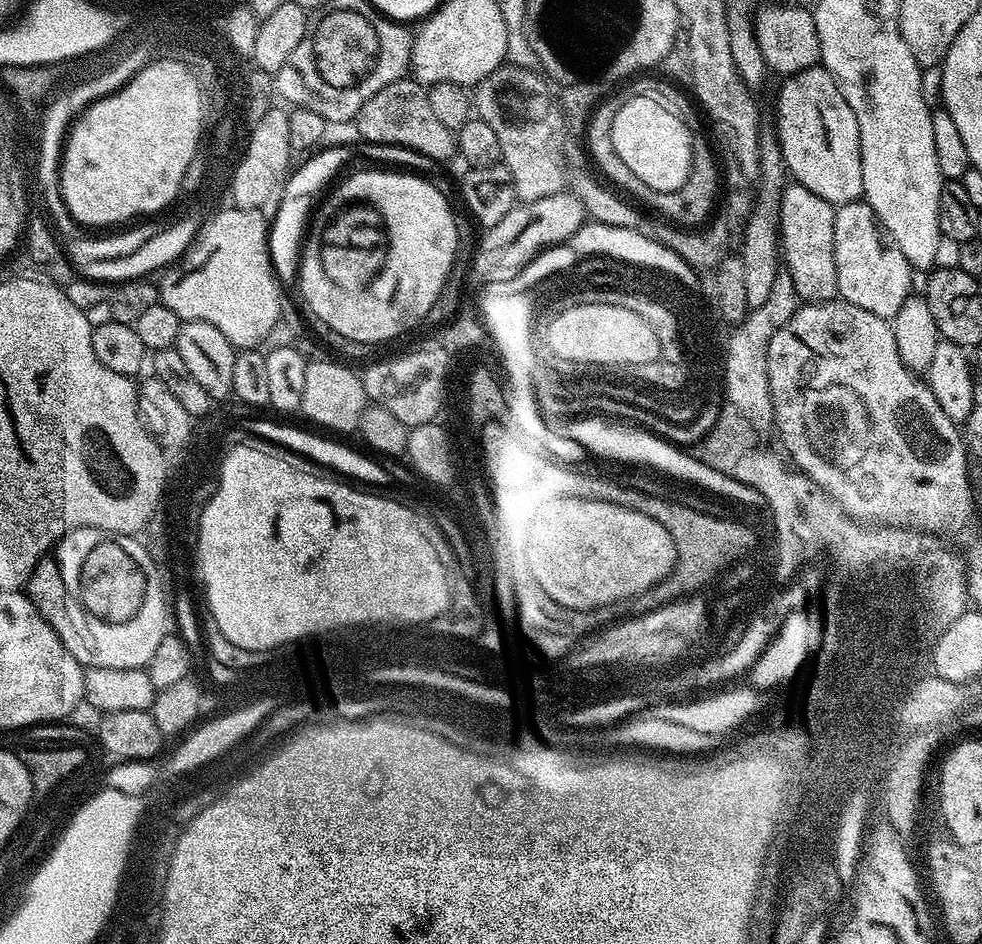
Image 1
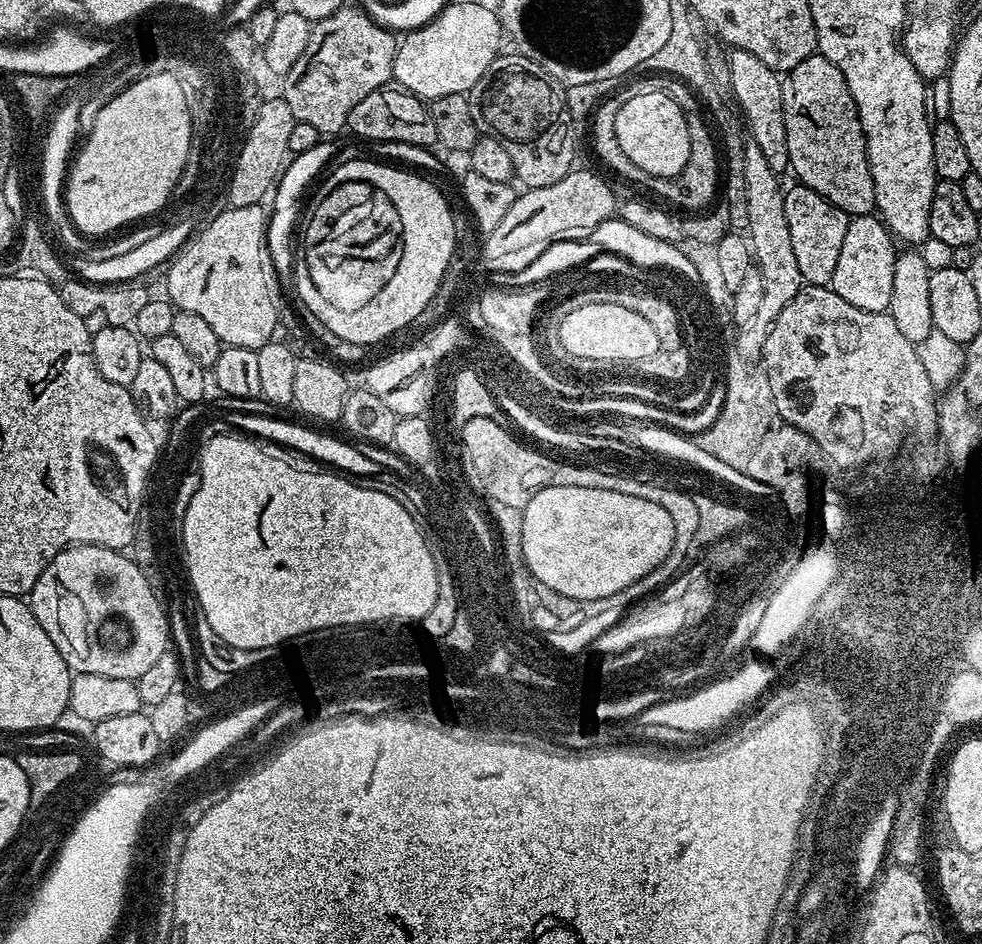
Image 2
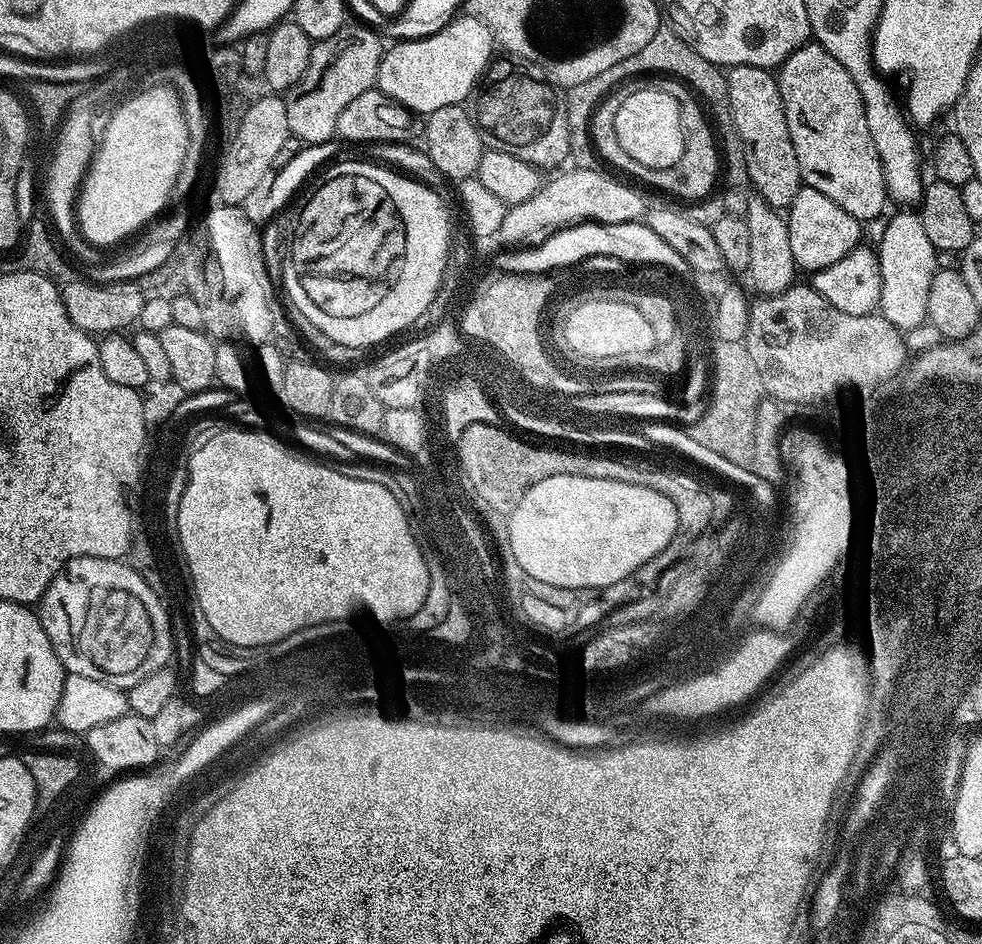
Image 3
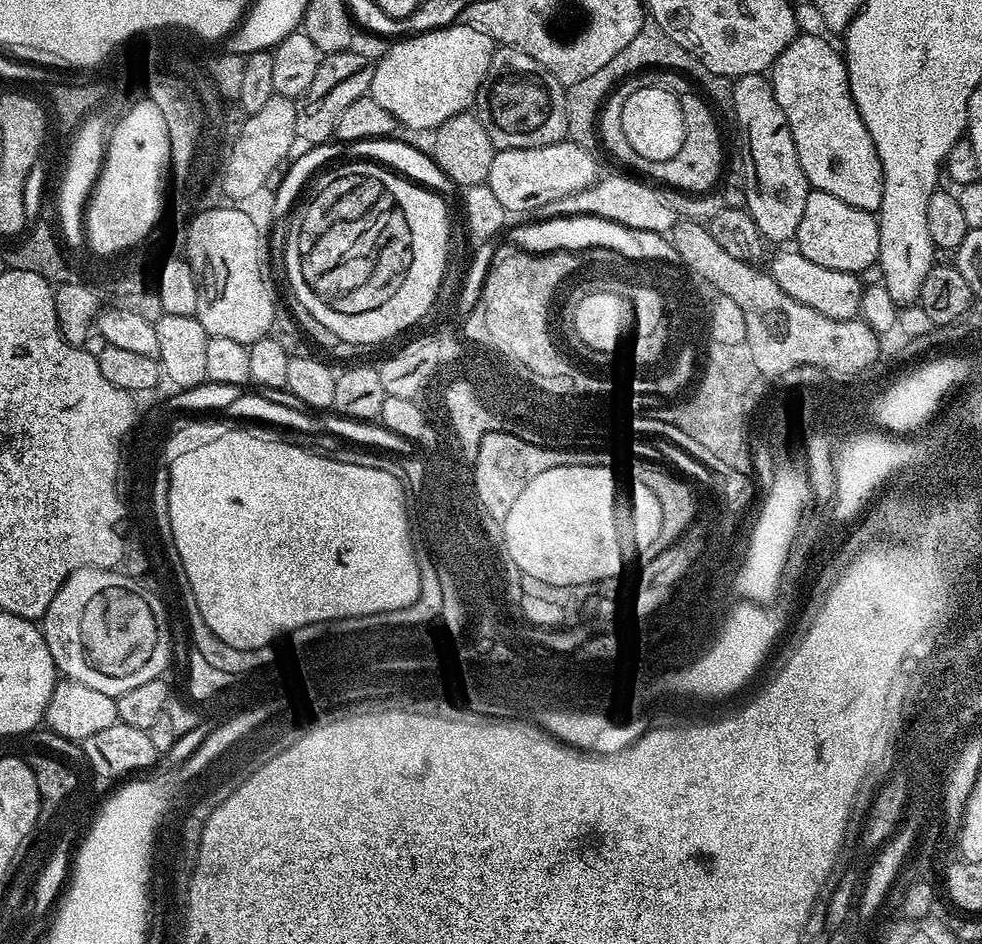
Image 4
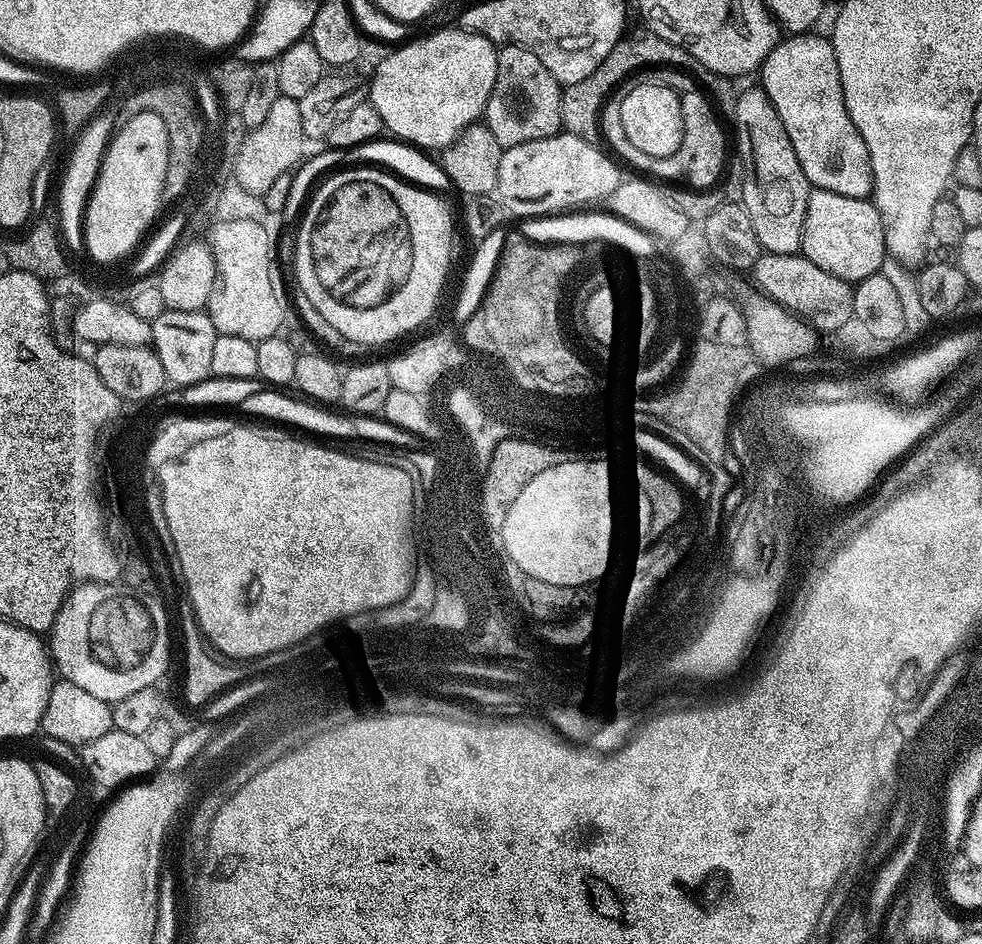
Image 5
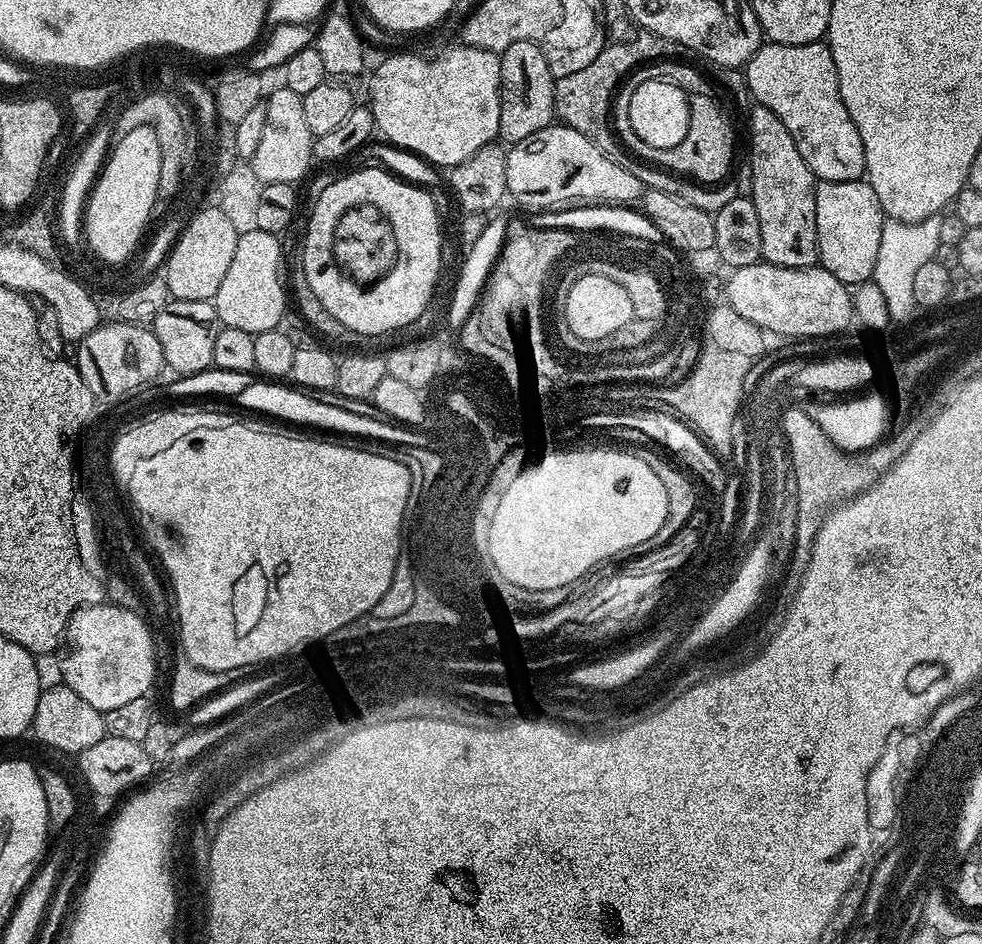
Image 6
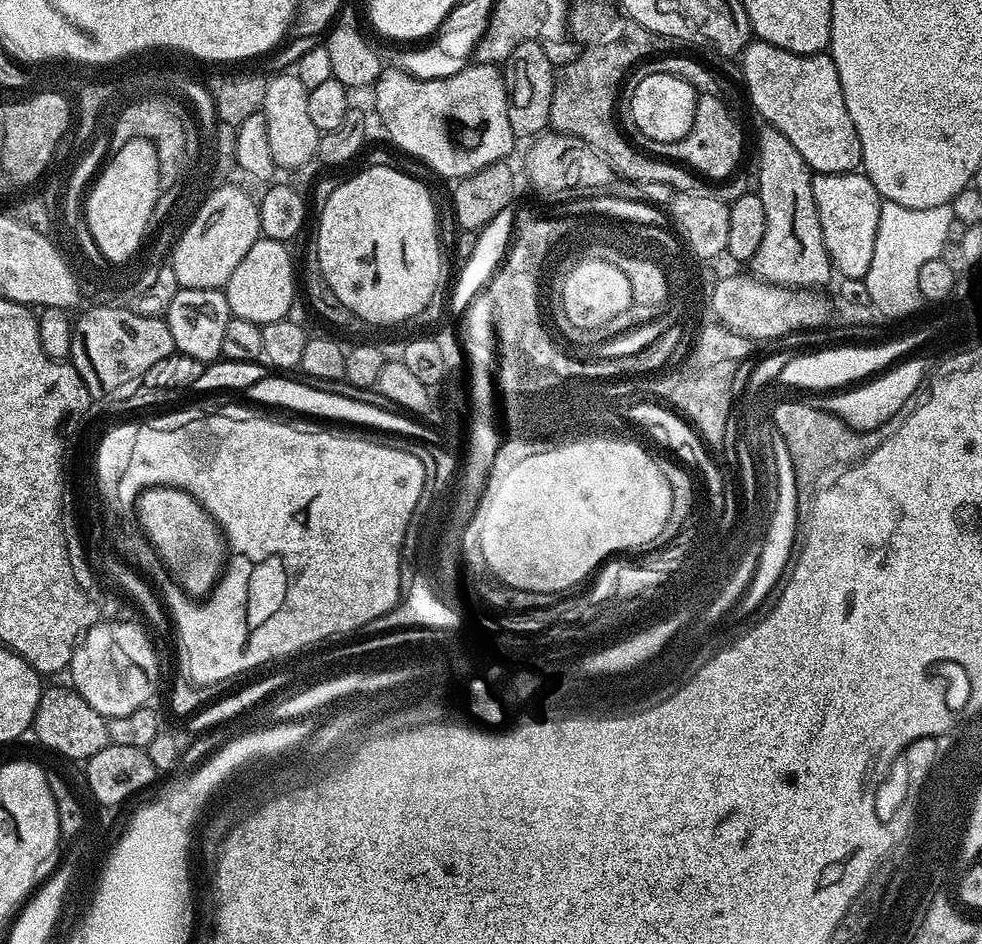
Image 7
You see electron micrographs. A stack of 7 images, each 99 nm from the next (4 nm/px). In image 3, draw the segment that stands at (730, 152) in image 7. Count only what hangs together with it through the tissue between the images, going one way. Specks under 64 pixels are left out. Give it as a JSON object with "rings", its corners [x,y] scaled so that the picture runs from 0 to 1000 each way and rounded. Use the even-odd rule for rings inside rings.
{"rings":[[[618,101],[607,113],[601,137],[601,153],[605,161],[607,157],[608,163],[617,173],[624,174],[628,178],[628,180],[626,179],[628,183],[636,182],[636,184],[631,184],[636,188],[645,186],[645,189],[640,189],[645,192],[653,191],[654,194],[661,195],[662,198],[669,199],[672,203],[681,203],[682,207],[689,208],[692,212],[712,214],[726,207],[725,198],[728,197],[729,190],[732,192],[735,186],[735,164],[726,132],[723,130],[714,107],[708,101],[695,111],[697,158],[695,159],[695,167],[690,167],[690,172],[684,178],[654,176],[654,172],[646,172],[646,167],[642,167],[642,163],[637,163],[637,159],[633,159],[633,150],[629,150],[629,142],[623,144],[623,119],[629,119],[629,112],[633,112],[631,102],[627,102],[627,106],[622,106]]]}

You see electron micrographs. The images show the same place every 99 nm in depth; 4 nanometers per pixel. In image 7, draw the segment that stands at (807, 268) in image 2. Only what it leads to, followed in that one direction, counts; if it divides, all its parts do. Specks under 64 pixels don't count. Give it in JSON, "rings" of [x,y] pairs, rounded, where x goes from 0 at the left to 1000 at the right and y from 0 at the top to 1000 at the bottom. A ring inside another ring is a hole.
{"rings":[[[876,180],[857,184],[832,182],[827,188],[827,200],[829,214],[833,218],[833,235],[837,235],[837,252],[841,256],[848,285],[862,294],[879,297],[882,286],[886,286],[886,273],[890,273],[890,252],[894,252],[894,231],[898,215],[894,201]]]}

